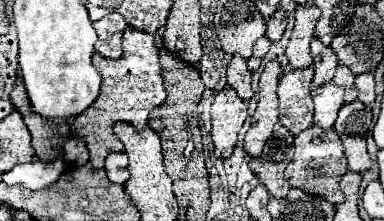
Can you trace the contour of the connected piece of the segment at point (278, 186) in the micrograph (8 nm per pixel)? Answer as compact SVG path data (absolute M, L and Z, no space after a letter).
M275 125L273 135L267 139L263 153L259 159L251 161L253 173L261 179L261 183L269 189L273 197L285 197L291 189L283 171L293 157L293 135L281 125Z

